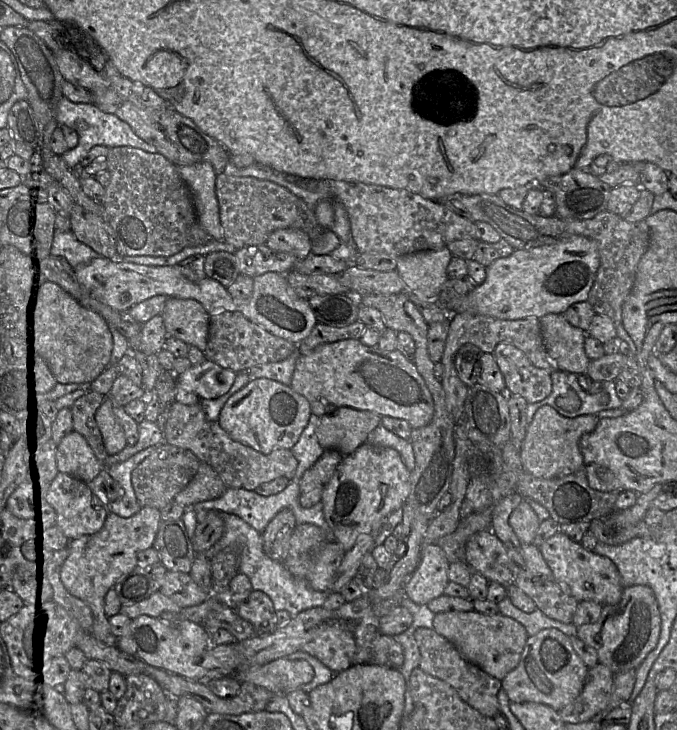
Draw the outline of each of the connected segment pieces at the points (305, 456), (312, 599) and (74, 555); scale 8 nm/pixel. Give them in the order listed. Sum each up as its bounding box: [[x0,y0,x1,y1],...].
[[291,414,325,482],[198,513,332,617],[62,507,160,646]]

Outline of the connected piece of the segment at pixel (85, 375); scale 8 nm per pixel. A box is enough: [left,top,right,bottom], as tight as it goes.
[34,281,113,384]

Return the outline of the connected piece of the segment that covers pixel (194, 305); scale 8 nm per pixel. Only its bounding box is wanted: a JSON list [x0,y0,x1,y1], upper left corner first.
[162,298,211,352]

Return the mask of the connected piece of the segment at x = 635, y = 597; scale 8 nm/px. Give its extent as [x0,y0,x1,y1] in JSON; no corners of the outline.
[577,585,661,674]

